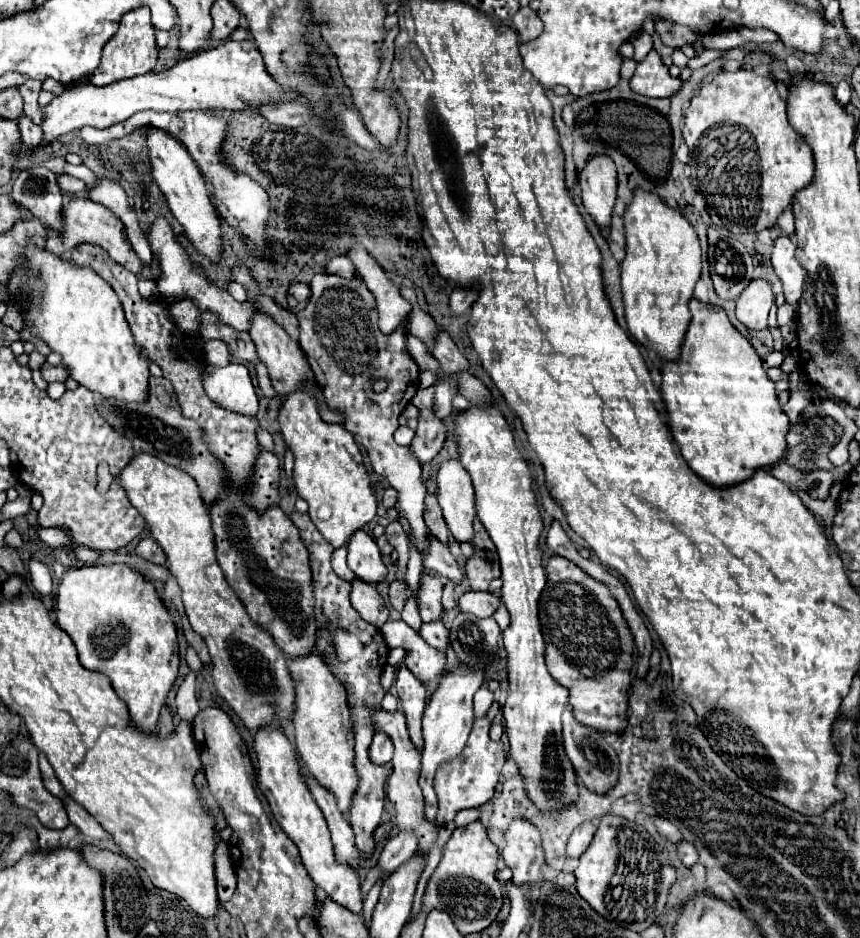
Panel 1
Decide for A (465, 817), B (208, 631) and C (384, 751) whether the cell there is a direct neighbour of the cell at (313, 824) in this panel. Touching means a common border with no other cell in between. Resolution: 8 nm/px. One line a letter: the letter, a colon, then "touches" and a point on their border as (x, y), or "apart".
A: apart
B: touches (266, 724)
C: apart

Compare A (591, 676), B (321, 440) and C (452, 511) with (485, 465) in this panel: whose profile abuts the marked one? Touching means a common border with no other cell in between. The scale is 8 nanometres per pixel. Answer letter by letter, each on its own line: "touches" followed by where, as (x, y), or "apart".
A: touches (544, 639)
B: apart
C: touches (472, 485)

